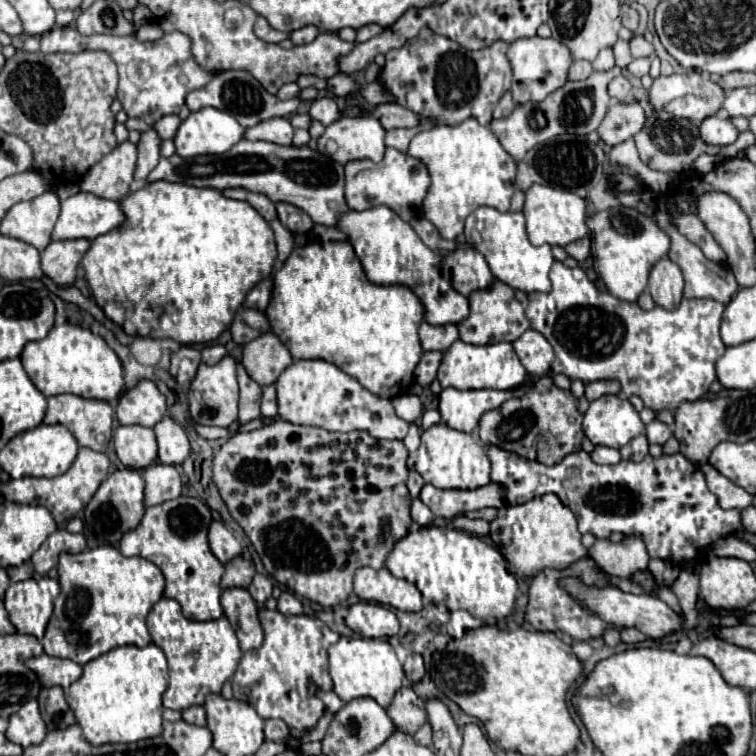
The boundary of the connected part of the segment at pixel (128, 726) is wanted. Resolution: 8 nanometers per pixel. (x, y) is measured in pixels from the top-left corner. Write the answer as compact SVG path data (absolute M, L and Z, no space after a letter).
M156 644L144 648L118 646L90 660L80 680L68 688L68 706L82 728L82 736L94 744L138 742L162 732L162 692L168 686L164 652Z

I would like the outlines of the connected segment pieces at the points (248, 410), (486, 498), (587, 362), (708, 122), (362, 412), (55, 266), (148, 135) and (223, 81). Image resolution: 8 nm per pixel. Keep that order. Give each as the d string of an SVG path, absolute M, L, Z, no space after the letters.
M238 364L238 384L240 384L240 410L238 422L248 424L254 418L260 418L260 398L262 388L246 374L244 366Z
M426 484L420 492L420 500L440 518L456 518L458 514L478 510L478 508L502 508L504 506L504 490L500 484L486 484L476 490L440 490L432 484Z
M554 262L552 290L548 294L532 292L528 304L528 318L532 328L536 328L552 344L556 360L552 362L552 374L564 374L570 380L582 380L584 384L598 380L620 382L618 396L628 400L630 396L640 396L644 406L652 412L674 412L682 402L700 400L710 384L716 380L714 364L724 354L726 346L720 338L720 318L724 304L712 298L682 298L680 306L674 310L664 310L660 306L652 310L640 310L634 302L624 302L614 298L610 292L602 292L590 282L582 268L566 268L562 262Z
M708 116L700 124L700 136L706 144L726 146L726 144L732 144L738 138L738 132L736 132L736 128L732 126L730 120L720 120L716 116Z
M298 360L290 364L276 382L278 416L292 424L318 426L328 432L366 430L374 438L402 440L408 434L408 422L398 418L390 398L380 398L360 386L358 380L326 360Z
M60 240L50 242L40 252L42 272L52 278L58 286L72 286L76 280L78 262L88 250L88 240Z
M148 130L140 136L138 140L138 162L136 162L136 172L134 180L146 180L152 168L156 168L160 160L160 136L154 130Z
M226 70L226 72L218 72L212 76L212 80L204 86L204 88L198 88L198 90L192 90L188 92L186 96L186 106L196 112L204 106L212 106L212 108L218 108L218 110L224 110L228 112L232 118L238 120L240 126L244 128L250 128L262 120L268 120L268 118L276 118L276 116L290 116L296 112L300 104L300 96L294 96L290 100L280 100L278 96L270 94L264 90L264 86L246 70Z

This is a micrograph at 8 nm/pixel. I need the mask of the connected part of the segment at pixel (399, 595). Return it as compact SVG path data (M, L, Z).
M358 568L354 574L354 594L366 602L378 602L402 612L420 612L422 594L408 580L396 578L388 568Z

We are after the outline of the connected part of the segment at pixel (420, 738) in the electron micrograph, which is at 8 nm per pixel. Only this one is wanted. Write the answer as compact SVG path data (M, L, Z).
M424 724L424 726L414 734L414 740L416 740L418 744L422 744L422 746L432 748L432 728L430 728L430 724Z

